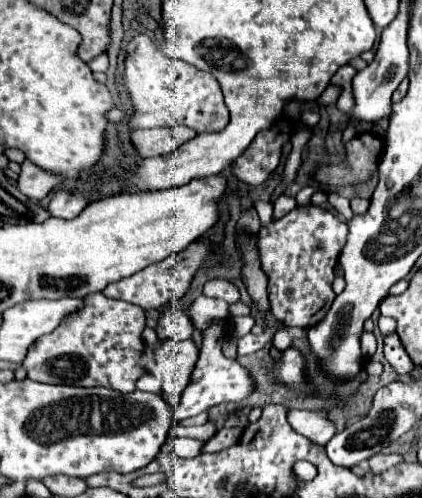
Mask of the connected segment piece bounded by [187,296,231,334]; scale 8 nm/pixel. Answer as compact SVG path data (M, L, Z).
M199 296L191 306L189 306L189 316L193 320L193 324L197 326L197 330L203 334L203 330L207 330L205 326L211 326L211 322L215 320L229 320L229 305L221 299L208 298L207 296Z

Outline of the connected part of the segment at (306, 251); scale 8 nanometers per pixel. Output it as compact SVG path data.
M295 206L287 216L283 216L277 222L271 222L259 230L259 262L261 268L269 280L267 294L269 294L269 304L273 316L283 324L283 326L297 326L297 328L311 328L321 318L325 318L327 310L331 308L331 302L335 300L335 292L331 288L333 278L335 278L335 266L341 254L341 248L345 246L347 238L347 224L341 222L335 214L319 208L319 206Z

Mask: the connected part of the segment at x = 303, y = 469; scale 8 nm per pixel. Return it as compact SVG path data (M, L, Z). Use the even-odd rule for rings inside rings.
M295 462L293 474L297 482L309 482L311 478L315 478L315 466L311 466L311 462Z

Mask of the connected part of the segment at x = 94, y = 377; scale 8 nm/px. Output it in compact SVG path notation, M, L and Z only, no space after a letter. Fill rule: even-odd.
M89 294L79 312L67 316L51 334L33 342L23 360L27 376L45 384L67 386L103 386L129 394L135 382L149 372L151 360L147 346L141 342L145 328L145 312L129 302L103 298L103 294Z

